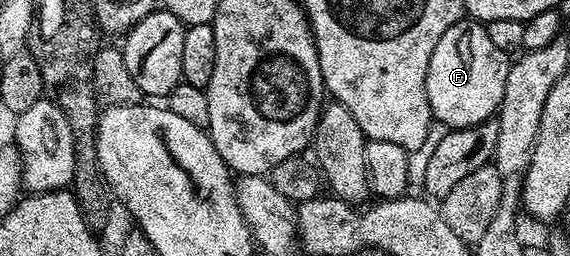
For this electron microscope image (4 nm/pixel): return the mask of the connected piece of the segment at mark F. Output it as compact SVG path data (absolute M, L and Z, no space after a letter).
M473 18L457 20L436 42L428 62L426 93L430 114L435 121L447 124L447 129L470 128L482 124L499 111L504 98L504 86L510 73L511 57L488 38L486 24Z

